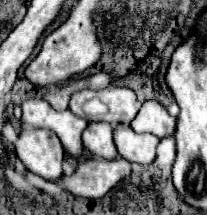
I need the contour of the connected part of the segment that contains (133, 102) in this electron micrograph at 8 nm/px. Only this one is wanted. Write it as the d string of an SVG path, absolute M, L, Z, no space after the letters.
M108 87L100 91L84 89L70 97L70 111L88 122L130 124L140 109L140 101L128 87Z

